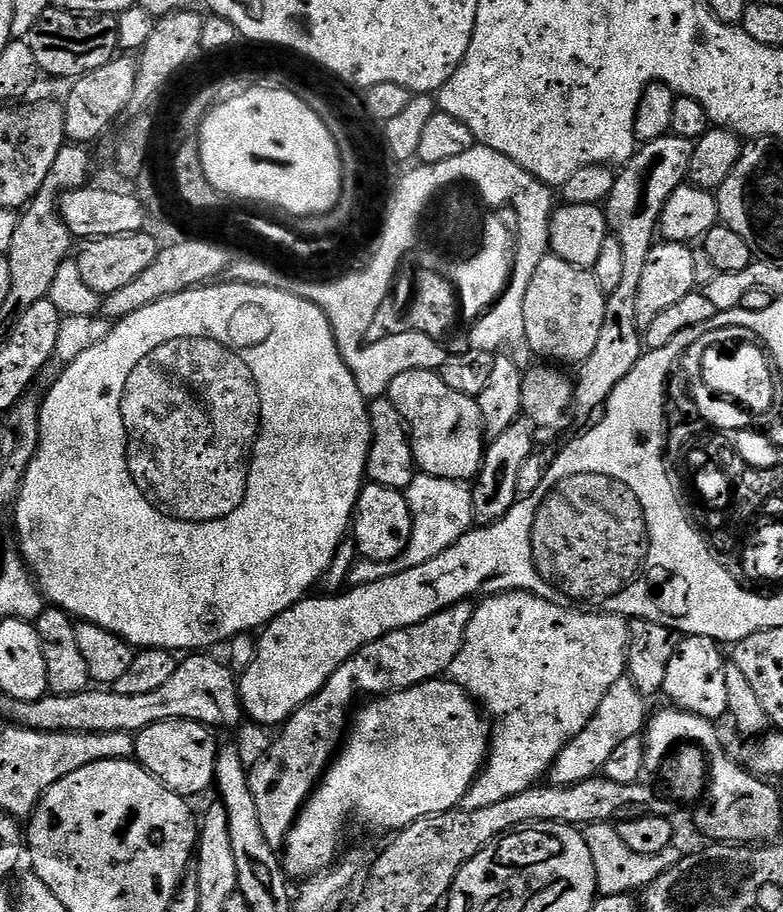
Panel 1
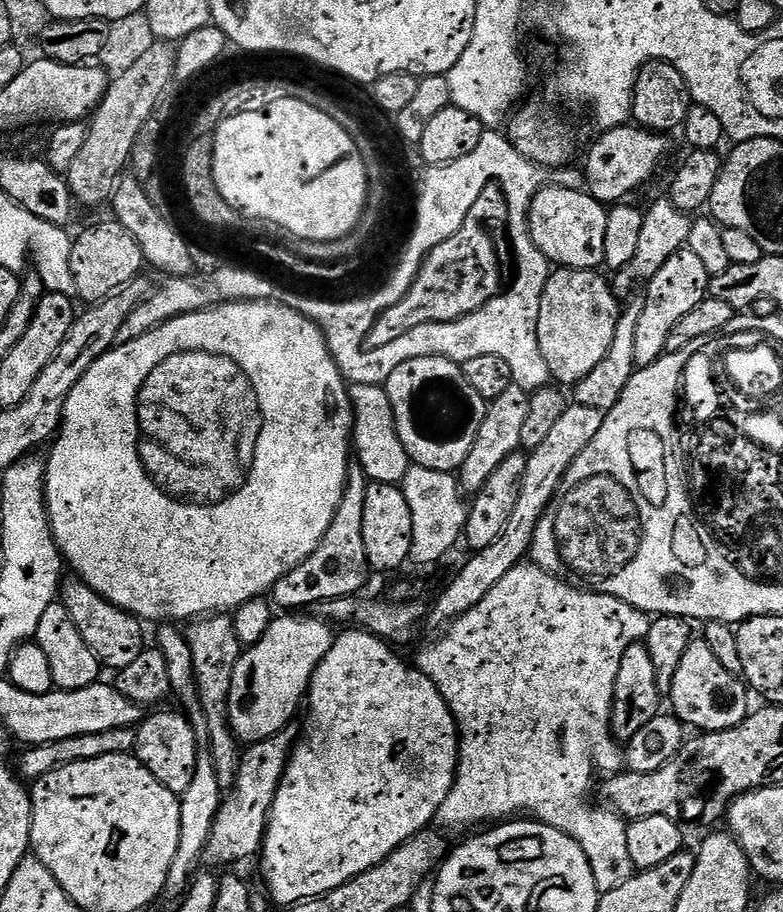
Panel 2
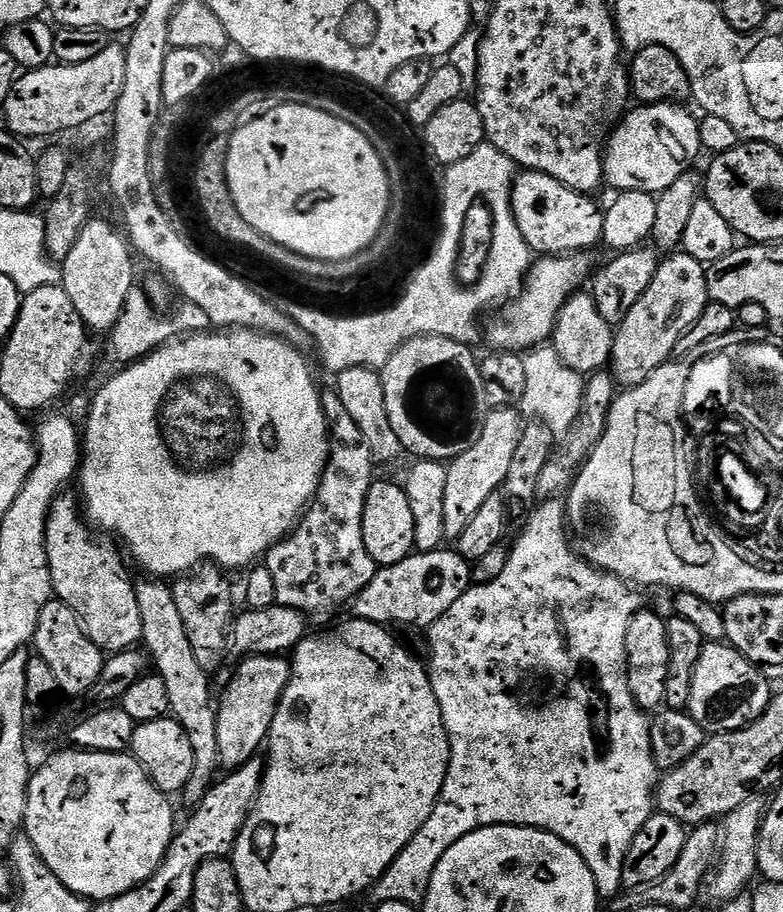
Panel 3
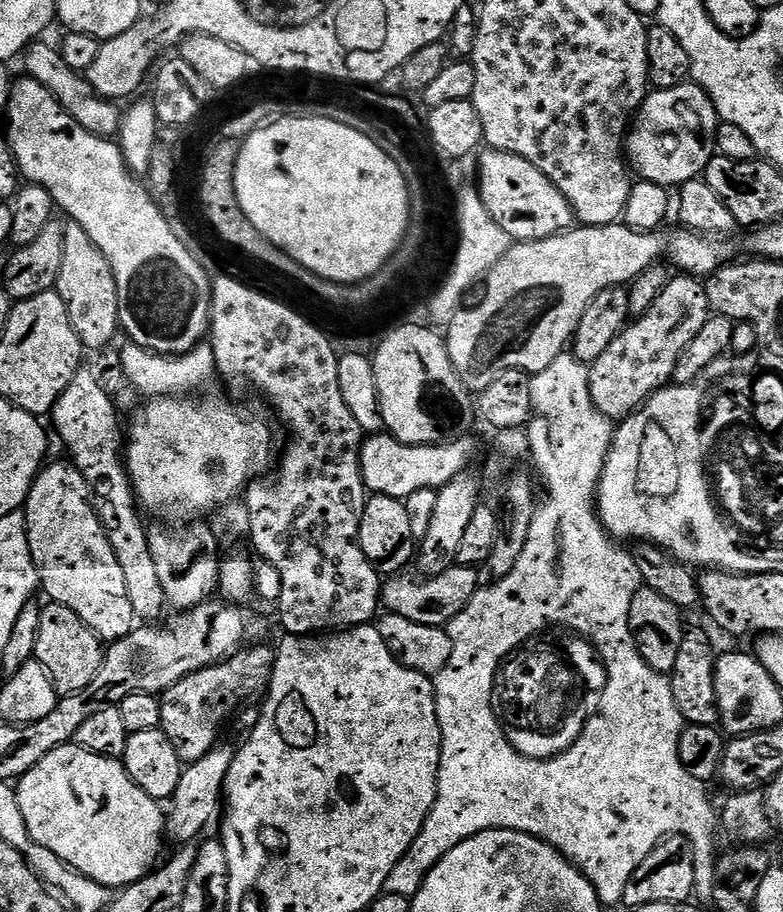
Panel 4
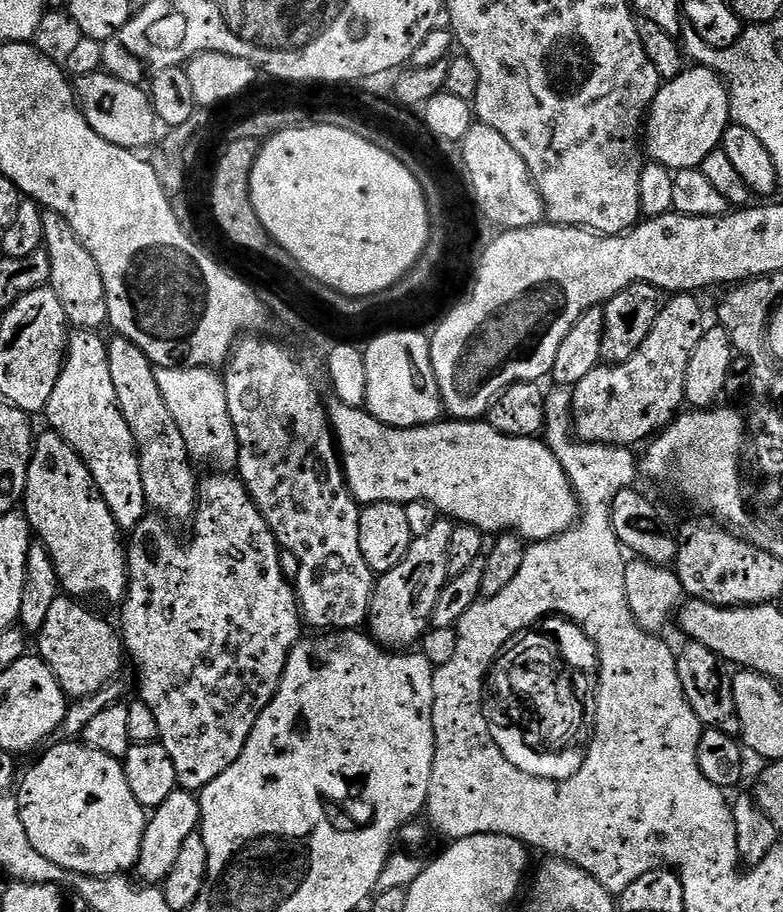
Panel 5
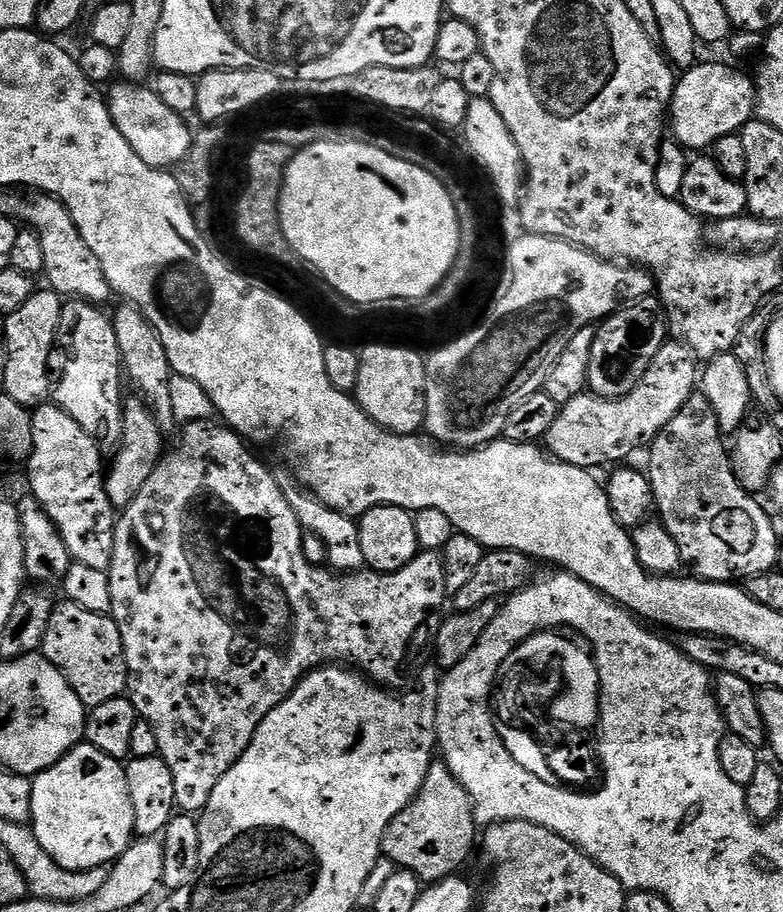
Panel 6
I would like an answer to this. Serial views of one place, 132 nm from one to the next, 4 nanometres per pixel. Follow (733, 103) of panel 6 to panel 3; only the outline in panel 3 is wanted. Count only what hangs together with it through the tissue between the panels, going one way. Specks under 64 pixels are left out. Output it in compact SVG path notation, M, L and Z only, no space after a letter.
M679 103L646 104L633 107L612 129L612 135L604 149L604 184L622 192L651 192L658 194L671 186L677 178L693 167L692 164L702 156L700 147L700 120L692 117Z

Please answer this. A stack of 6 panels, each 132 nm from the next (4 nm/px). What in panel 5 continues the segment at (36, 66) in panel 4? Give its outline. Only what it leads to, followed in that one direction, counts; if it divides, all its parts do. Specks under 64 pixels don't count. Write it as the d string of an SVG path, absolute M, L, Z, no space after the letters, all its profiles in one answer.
M101 70L79 77L75 81L74 91L84 117L97 134L106 138L106 142L129 150L144 150L140 148L148 147L151 149L157 143L156 108L152 105L151 95L141 85L122 82L122 78L110 75L107 70Z

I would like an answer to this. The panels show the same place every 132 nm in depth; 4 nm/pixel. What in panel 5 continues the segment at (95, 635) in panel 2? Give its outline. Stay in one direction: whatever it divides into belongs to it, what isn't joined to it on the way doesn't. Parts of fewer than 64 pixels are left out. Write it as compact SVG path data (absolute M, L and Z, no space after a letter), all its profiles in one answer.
M44 430L44 433L37 435L34 440L32 449L32 461L30 462L30 470L26 478L26 490L22 501L22 514L28 520L28 527L32 529L35 539L46 546L46 550L51 554L54 562L54 570L58 570L58 578L60 579L60 587L67 595L73 598L85 598L84 596L101 596L104 600L109 600L110 603L119 605L124 599L124 595L128 592L128 553L125 545L120 544L120 536L122 529L116 524L114 514L110 514L110 506L106 506L106 502L102 498L102 494L98 490L98 486L94 482L94 478L88 465L84 459L74 451L74 449L59 436L57 432Z

